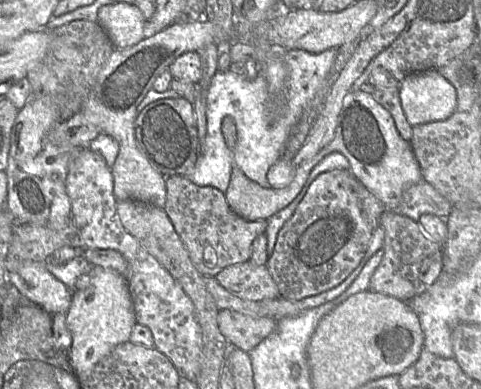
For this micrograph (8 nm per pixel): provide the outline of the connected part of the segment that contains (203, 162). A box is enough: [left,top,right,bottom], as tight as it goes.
[183,49,337,192]

